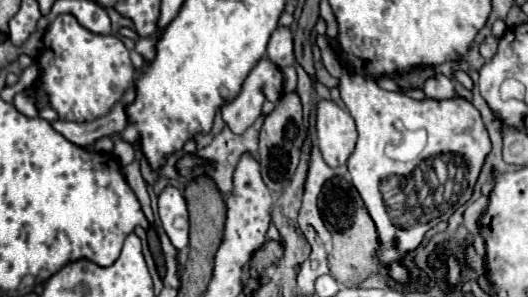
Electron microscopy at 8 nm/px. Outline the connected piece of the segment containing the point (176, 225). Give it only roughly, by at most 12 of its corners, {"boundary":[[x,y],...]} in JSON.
{"boundary":[[179,189],[159,195],[159,219],[177,251],[189,245],[189,215]]}

